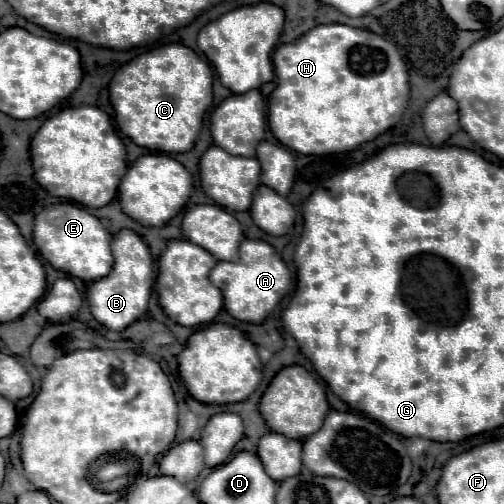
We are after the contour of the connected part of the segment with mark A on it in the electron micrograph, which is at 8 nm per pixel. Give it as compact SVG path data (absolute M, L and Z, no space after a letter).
M245 238L241 242L237 262L217 262L209 278L223 292L225 310L233 318L253 324L261 324L292 286L289 268L285 266L281 254L271 244L253 238Z

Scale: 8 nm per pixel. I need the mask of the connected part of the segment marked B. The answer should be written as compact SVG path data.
M127 228L115 234L111 248L115 256L115 266L111 274L91 282L87 290L87 300L89 300L91 314L97 322L107 326L109 330L123 330L131 322L147 314L147 302L153 286L153 258L147 244L141 240L141 236Z

